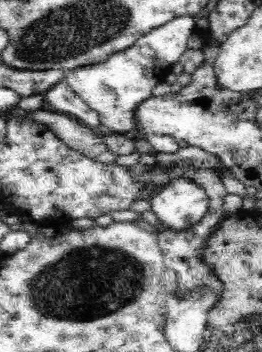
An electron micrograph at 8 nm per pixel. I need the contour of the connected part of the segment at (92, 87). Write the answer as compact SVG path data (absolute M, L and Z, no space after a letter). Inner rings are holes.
M188 16L169 20L162 27L153 29L151 32L138 38L138 41L131 48L126 48L124 51L112 54L102 63L65 72L65 82L70 86L70 89L92 110L95 110L99 114L102 131L128 135L134 133L133 116L138 104L143 100L152 98L152 90L154 90L157 84L172 79L172 66L179 62L180 56L188 49L188 40L198 31L195 22L196 19L194 17Z

